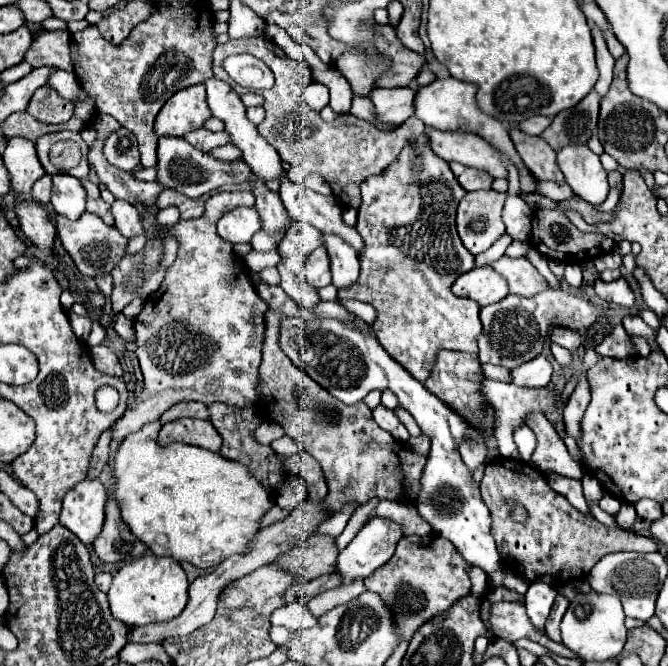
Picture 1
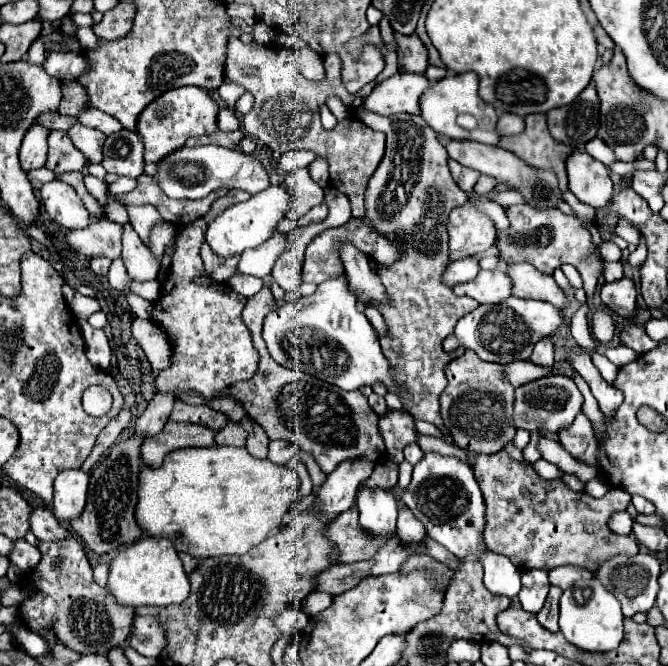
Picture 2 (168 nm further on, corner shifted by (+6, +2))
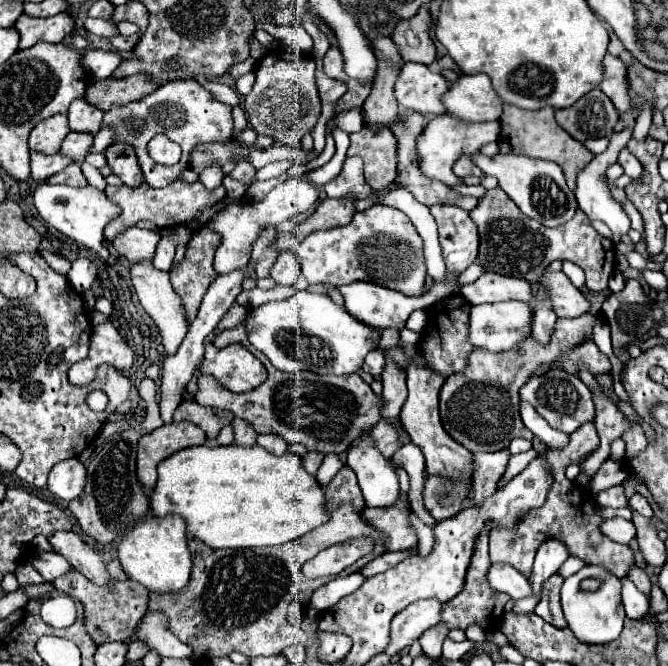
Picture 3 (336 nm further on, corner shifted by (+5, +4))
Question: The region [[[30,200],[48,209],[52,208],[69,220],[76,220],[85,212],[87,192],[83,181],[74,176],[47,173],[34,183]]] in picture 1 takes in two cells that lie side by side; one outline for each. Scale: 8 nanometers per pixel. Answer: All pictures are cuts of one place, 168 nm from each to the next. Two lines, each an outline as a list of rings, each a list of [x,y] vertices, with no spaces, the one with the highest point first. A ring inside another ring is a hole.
[[[44,174],[42,178],[38,179],[32,187],[30,200],[36,201],[37,204],[51,208],[51,188],[53,186],[52,175]]]
[[[52,175],[51,208],[69,220],[76,220],[83,212],[87,200],[87,192],[83,181],[74,176]]]

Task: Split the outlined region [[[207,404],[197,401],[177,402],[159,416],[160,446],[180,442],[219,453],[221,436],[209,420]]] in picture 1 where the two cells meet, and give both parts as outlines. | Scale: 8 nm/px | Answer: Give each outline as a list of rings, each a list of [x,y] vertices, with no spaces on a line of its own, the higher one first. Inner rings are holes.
[[[182,401],[173,404],[159,416],[159,425],[174,422],[179,418],[209,419],[209,417],[210,413],[207,404],[197,401]]]
[[[179,418],[160,426],[158,442],[160,446],[180,442],[219,453],[221,436],[209,419]]]

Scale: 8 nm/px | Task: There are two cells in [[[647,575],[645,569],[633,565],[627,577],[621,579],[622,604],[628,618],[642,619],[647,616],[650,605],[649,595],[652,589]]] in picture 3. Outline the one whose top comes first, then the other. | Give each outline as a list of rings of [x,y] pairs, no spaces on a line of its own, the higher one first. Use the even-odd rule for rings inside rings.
[[[637,565],[631,566],[627,577],[637,585],[637,588],[641,589],[641,591],[647,595],[650,595],[650,591],[652,589],[652,584],[649,580],[648,574],[645,573],[645,569],[639,568]]]
[[[628,577],[621,579],[622,583],[622,604],[626,612],[626,617],[642,619],[647,616],[649,610],[649,595],[637,588]]]

